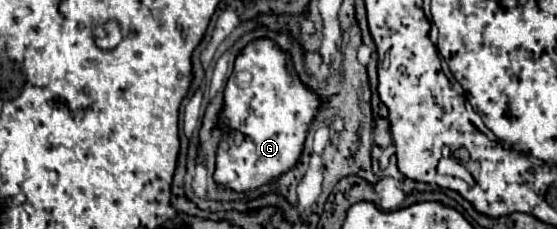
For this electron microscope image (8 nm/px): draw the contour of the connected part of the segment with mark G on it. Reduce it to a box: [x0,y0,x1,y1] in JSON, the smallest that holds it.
[212,38,322,192]

